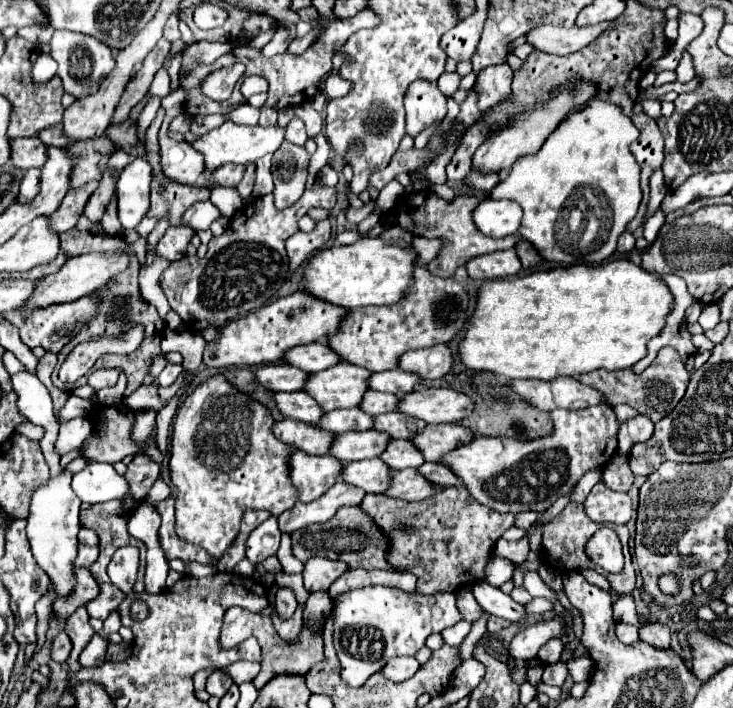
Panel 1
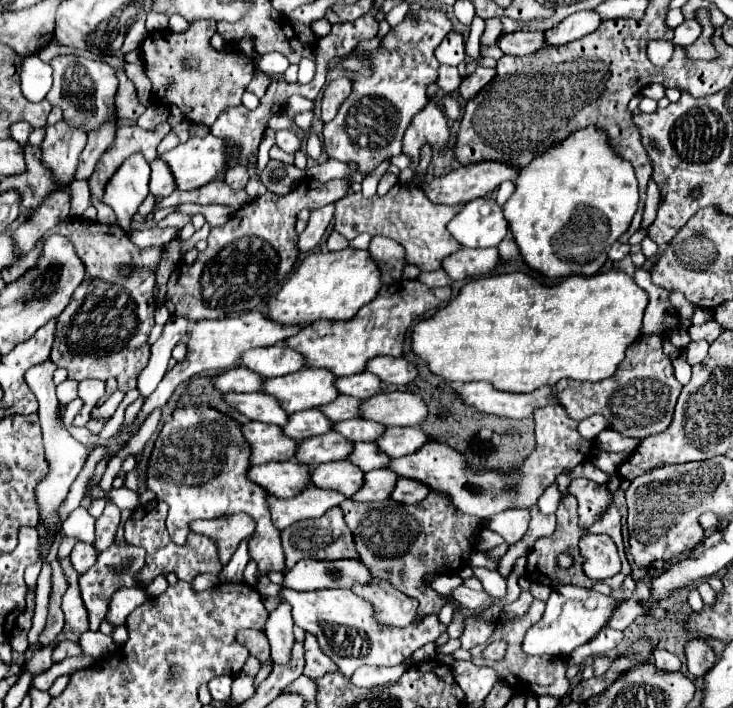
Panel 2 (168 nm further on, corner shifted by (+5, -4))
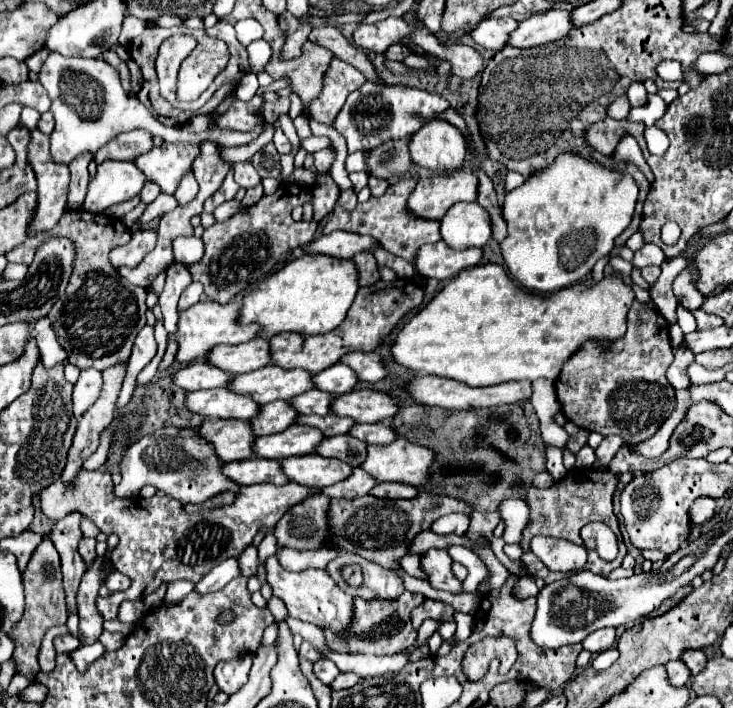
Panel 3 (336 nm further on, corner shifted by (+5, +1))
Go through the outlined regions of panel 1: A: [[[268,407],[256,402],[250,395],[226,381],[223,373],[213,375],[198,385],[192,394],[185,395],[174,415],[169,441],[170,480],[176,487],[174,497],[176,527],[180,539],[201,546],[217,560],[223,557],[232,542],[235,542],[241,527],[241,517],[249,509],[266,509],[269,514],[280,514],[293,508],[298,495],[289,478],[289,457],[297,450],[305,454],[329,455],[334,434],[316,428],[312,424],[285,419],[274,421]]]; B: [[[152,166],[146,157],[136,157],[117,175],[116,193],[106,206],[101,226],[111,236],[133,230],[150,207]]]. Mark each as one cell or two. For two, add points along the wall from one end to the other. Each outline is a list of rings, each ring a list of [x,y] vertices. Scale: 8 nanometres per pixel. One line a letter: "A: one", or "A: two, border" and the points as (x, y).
A: two, border (274, 421), (270, 428), (272, 433), (278, 439), (297, 449)
B: two, border (116, 193), (116, 213), (123, 230)

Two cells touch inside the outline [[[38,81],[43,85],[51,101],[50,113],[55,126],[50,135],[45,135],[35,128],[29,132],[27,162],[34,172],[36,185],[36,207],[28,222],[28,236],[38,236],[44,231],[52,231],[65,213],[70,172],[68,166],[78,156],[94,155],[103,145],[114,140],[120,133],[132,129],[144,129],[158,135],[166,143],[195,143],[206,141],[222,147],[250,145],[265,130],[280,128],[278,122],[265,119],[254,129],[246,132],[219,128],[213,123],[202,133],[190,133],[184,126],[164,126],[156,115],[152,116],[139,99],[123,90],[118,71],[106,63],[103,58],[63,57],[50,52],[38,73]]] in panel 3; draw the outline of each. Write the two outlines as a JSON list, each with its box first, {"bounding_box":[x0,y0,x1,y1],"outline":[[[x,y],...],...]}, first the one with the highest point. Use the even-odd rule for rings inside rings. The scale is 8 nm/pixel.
[{"bounding_box":[38,52,280,166],"outline":[[[50,52],[47,60],[38,73],[38,81],[43,85],[51,101],[50,113],[55,126],[50,134],[50,154],[55,164],[69,166],[78,156],[94,155],[103,145],[114,140],[120,133],[132,129],[144,129],[158,135],[166,143],[195,143],[206,141],[222,147],[237,147],[250,145],[256,141],[265,130],[280,128],[278,122],[265,119],[254,129],[246,132],[219,128],[213,123],[202,133],[190,133],[184,126],[164,126],[156,115],[152,116],[139,99],[132,97],[123,90],[118,71],[106,63],[103,58],[63,57]]]},{"bounding_box":[27,128,70,236],"outline":[[[35,128],[29,132],[29,144],[27,145],[27,162],[34,172],[36,185],[36,207],[28,222],[28,236],[38,236],[44,231],[52,231],[60,218],[65,213],[70,172],[66,165],[55,164],[50,154],[50,135],[45,135]]]}]

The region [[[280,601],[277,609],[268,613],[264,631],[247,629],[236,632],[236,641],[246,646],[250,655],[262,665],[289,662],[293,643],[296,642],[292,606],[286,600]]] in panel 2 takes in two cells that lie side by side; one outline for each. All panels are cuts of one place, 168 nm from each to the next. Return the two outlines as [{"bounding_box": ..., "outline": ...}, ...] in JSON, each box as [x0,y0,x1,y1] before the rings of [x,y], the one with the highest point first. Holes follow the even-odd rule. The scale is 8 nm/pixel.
[{"bounding_box":[264,600,296,664],"outline":[[[286,600],[280,601],[277,609],[268,613],[264,629],[270,645],[272,664],[289,662],[293,643],[296,642],[293,635],[292,606]]]},{"bounding_box":[236,630,272,664],"outline":[[[239,630],[236,632],[236,641],[246,646],[250,655],[259,660],[260,664],[272,664],[270,645],[265,631]]]}]

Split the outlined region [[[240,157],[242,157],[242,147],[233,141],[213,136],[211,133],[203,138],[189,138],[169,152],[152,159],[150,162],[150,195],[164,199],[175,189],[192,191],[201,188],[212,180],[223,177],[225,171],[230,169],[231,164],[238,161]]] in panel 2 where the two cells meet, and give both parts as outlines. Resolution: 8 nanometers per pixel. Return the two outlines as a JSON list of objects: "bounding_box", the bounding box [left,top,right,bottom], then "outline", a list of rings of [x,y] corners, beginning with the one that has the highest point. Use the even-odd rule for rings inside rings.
[{"bounding_box":[159,133,242,191],"outline":[[[210,133],[203,136],[203,138],[189,138],[186,142],[179,143],[178,146],[159,157],[163,161],[167,161],[168,166],[171,168],[175,178],[176,189],[192,191],[209,184],[216,178],[223,177],[225,171],[230,169],[231,164],[242,157],[242,147],[238,146],[238,143],[213,136]]]},{"bounding_box":[150,157,176,197],"outline":[[[156,157],[150,162],[150,195],[165,197],[171,195],[176,189],[176,183],[171,168],[167,161],[163,161],[161,157]]]}]

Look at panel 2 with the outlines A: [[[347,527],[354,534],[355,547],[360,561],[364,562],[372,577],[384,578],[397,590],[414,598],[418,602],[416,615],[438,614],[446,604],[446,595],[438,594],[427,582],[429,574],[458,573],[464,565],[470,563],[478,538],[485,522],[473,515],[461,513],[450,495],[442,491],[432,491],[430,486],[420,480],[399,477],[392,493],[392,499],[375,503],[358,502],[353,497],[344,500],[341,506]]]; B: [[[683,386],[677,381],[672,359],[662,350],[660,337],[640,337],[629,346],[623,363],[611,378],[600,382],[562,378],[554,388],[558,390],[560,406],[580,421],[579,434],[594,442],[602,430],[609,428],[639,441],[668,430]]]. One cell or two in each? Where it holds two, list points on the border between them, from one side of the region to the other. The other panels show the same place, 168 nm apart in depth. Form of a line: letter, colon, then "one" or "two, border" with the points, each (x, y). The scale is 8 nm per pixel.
A: two, border (431, 490), (420, 501), (405, 503), (394, 498), (392, 499)
B: two, border (580, 421), (594, 413), (600, 413), (608, 420), (610, 427)

